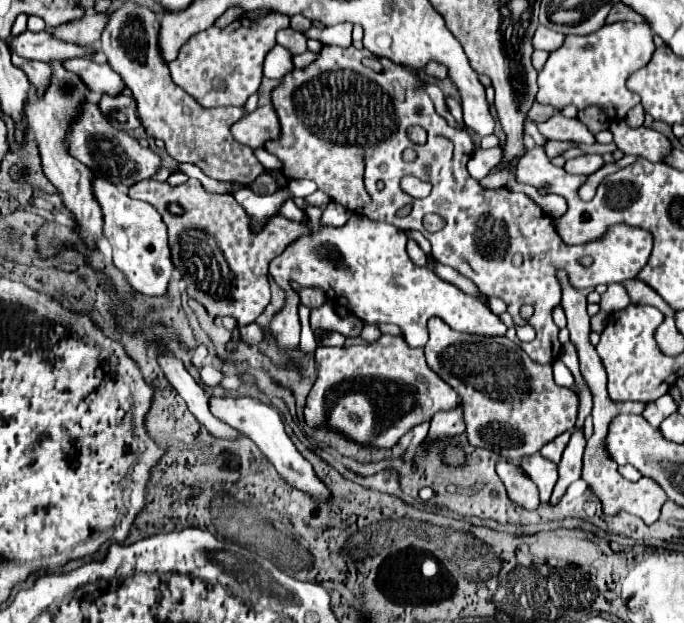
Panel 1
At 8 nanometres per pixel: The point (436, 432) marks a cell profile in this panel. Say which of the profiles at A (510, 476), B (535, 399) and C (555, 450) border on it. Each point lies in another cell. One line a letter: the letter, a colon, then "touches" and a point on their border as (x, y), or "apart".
A: apart
B: touches (463, 417)
C: apart

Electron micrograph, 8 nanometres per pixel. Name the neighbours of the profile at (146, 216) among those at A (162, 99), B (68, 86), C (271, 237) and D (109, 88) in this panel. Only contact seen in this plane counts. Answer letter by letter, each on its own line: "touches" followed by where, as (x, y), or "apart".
A: apart
B: touches (99, 205)
C: touches (162, 220)
D: apart

